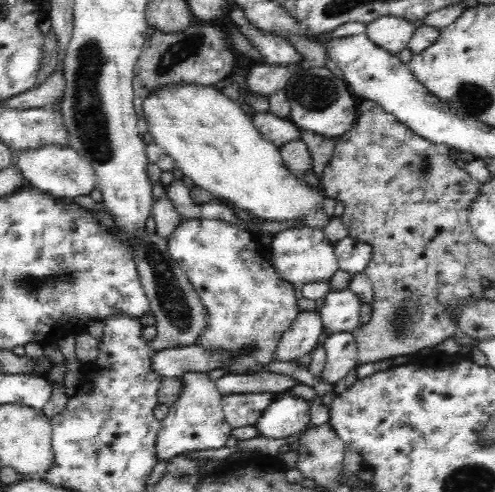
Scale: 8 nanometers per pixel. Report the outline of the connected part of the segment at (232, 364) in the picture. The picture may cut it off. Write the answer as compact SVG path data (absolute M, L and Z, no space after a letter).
M207 217L186 218L180 221L166 240L170 257L185 272L207 313L206 327L196 338L195 344L204 351L226 353L228 362L222 368L230 374L257 373L276 361L276 347L301 310L293 285L280 279L275 269L264 258L259 236L244 229L240 230L226 221Z

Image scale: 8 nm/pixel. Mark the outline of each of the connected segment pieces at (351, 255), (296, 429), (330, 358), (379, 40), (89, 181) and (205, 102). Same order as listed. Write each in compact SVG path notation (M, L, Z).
M345 236L333 246L339 270L352 275L366 269L371 258L371 247L368 244Z
M282 396L274 399L258 416L254 427L258 436L266 438L286 438L300 434L311 419L309 401L302 397Z
M336 332L329 333L323 347L327 363L319 378L322 382L333 386L358 365L357 344L351 332Z
M385 16L367 24L365 33L375 46L380 46L390 54L397 55L409 46L416 27L417 24L408 22L406 19Z
M46 144L28 150L20 148L15 158L16 165L21 168L23 177L30 181L31 186L60 198L88 196L97 184L97 176L92 165L69 144Z
M176 82L168 86L156 86L142 100L142 114L153 142L164 148L175 166L182 170L183 176L190 178L196 186L215 194L217 201L234 202L235 209L240 213L248 210L252 216L265 221L292 222L301 218L302 227L305 224L312 228L324 228L327 214L322 211L325 194L320 186L312 189L306 181L298 181L294 175L290 175L282 162L280 149L260 134L242 106L224 95L215 85Z

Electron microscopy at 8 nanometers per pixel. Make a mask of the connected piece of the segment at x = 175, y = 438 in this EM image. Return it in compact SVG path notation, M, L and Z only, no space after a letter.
M182 372L179 377L181 383L181 392L178 398L172 402L167 408L167 414L164 418L160 418L161 430L156 439L156 454L159 460L169 460L178 455L184 455L192 450L214 450L214 448L222 448L224 442L230 436L230 425L225 421L222 412L221 395L206 372Z

